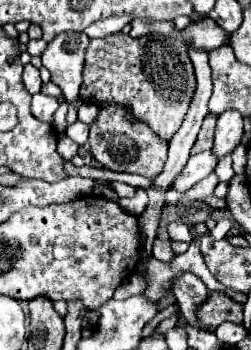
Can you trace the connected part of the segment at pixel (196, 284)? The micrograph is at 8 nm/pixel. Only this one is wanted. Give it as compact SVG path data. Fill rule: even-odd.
M184 272L172 278L172 292L176 296L180 314L186 318L186 322L194 328L200 328L200 322L196 322L196 310L204 302L204 298L208 298L208 290L204 282L198 276Z

